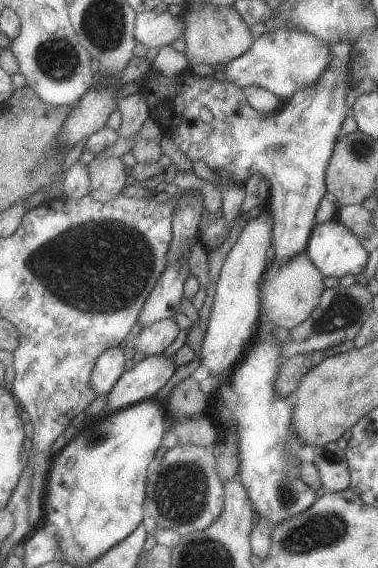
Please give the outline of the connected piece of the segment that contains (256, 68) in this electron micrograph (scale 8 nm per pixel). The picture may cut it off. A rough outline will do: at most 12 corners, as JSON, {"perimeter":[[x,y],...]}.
{"perimeter":[[268,29],[218,69],[241,89],[284,102],[313,86],[331,47],[312,34]]}

